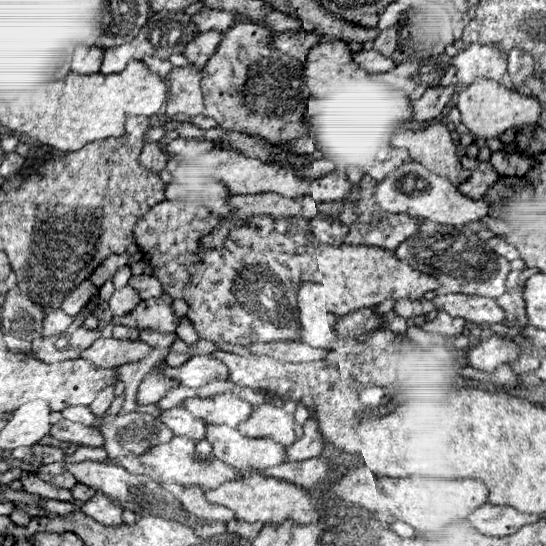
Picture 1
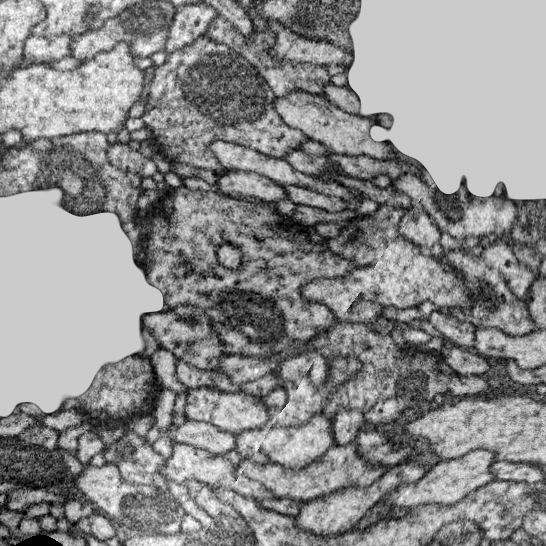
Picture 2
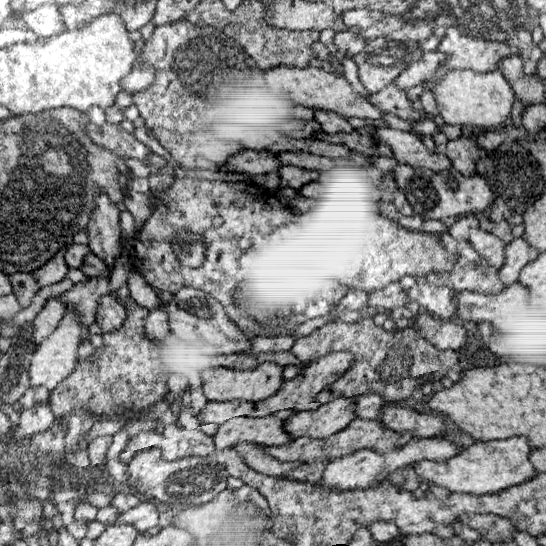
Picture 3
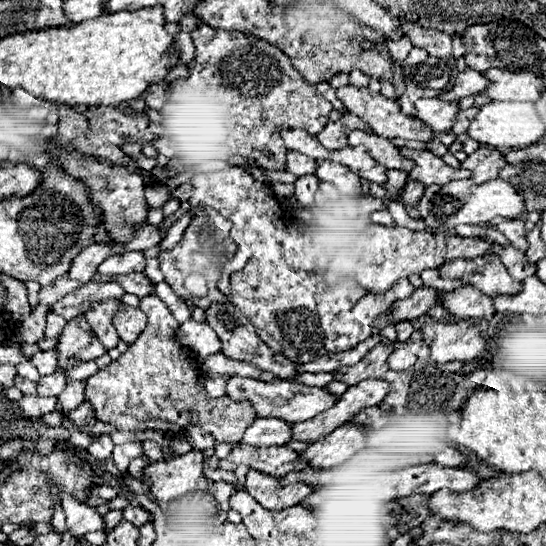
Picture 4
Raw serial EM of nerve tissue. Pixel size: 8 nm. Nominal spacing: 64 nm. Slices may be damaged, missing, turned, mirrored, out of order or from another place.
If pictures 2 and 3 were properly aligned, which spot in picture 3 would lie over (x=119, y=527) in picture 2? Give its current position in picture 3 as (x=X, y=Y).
(x=160, y=508)

